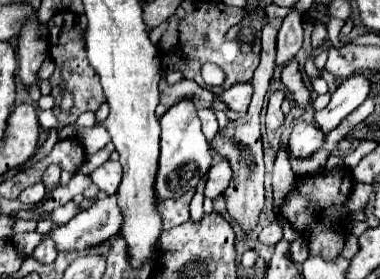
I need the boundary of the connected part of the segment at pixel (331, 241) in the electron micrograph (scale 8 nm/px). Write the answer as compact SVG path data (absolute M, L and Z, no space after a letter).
M341 169L335 173L319 173L319 175L303 175L297 177L297 187L285 197L279 213L309 239L311 255L321 255L325 259L337 259L343 247L343 227L341 219L335 221L335 213L345 205L351 195L353 177L349 169Z

